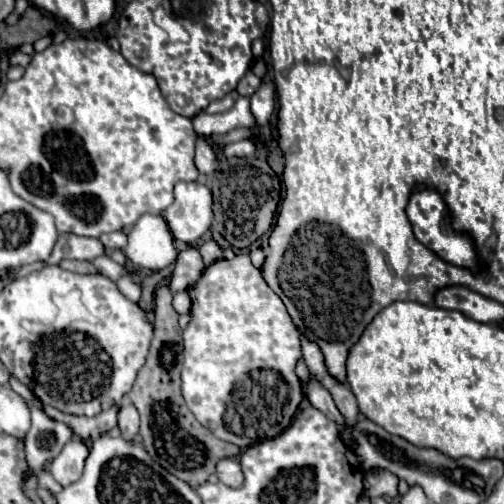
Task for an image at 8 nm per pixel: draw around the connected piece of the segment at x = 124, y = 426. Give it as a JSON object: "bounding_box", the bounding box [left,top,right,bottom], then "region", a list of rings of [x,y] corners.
{"bounding_box":[119,404,139,442],"region":[[[125,404],[119,410],[119,430],[123,440],[135,442],[135,436],[139,434],[139,414],[133,404]]]}

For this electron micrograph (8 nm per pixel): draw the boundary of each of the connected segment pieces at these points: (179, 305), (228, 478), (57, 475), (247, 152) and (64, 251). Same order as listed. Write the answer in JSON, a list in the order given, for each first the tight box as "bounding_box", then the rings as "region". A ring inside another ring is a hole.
[{"bounding_box":[173,290,191,314],"region":[[[187,290],[175,294],[175,298],[173,298],[173,308],[175,308],[179,314],[187,314],[187,312],[191,310],[191,296],[189,296]]]},{"bounding_box":[217,458,243,488],"region":[[[223,458],[217,464],[217,478],[231,486],[231,488],[239,488],[243,484],[243,472],[241,472],[241,464],[237,458]]]},{"bounding_box":[49,440,89,486],"region":[[[69,440],[61,454],[51,462],[49,472],[61,486],[69,486],[83,474],[83,464],[89,456],[89,448],[83,440]]]},{"bounding_box":[225,140,255,158],"region":[[[241,140],[241,142],[233,142],[225,146],[225,156],[233,158],[233,156],[253,156],[255,154],[255,144],[251,140]]]},{"bounding_box":[47,234,105,264],"region":[[[61,234],[47,264],[59,264],[63,258],[95,260],[101,254],[105,254],[105,246],[97,238],[87,238],[87,236],[77,236],[77,234]]]}]

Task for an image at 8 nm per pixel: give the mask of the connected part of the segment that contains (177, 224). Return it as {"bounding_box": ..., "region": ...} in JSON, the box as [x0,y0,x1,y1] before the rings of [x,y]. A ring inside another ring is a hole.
{"bounding_box":[165,182,213,242],"region":[[[201,182],[175,184],[175,200],[165,210],[165,220],[177,240],[197,242],[213,222],[213,196]]]}

